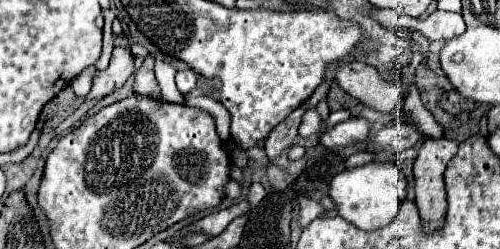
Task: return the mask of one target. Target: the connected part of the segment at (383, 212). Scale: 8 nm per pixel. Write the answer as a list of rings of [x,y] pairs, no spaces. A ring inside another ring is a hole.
[[[370,161],[360,167],[344,169],[332,179],[328,189],[328,197],[334,201],[338,215],[362,231],[382,229],[386,227],[386,223],[394,221],[394,215],[398,215],[398,207],[406,199],[406,193],[408,193],[406,175],[396,163],[390,161],[384,163]]]

